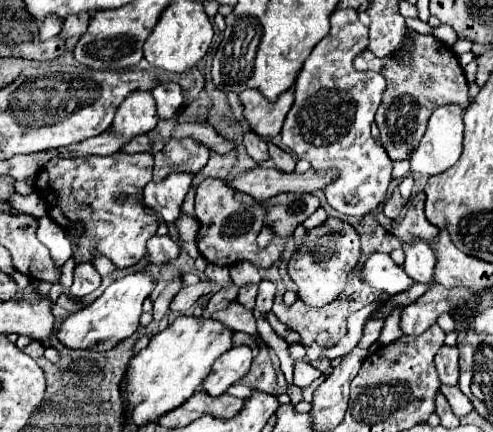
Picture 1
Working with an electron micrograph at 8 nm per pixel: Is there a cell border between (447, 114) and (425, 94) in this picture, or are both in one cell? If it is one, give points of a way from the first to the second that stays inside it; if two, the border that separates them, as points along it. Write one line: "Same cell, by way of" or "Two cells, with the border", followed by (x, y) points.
Two cells, with the border (409, 160), (411, 154), (418, 148), (422, 137), (426, 134), (428, 121), (438, 107), (456, 104), (462, 107), (463, 110)

